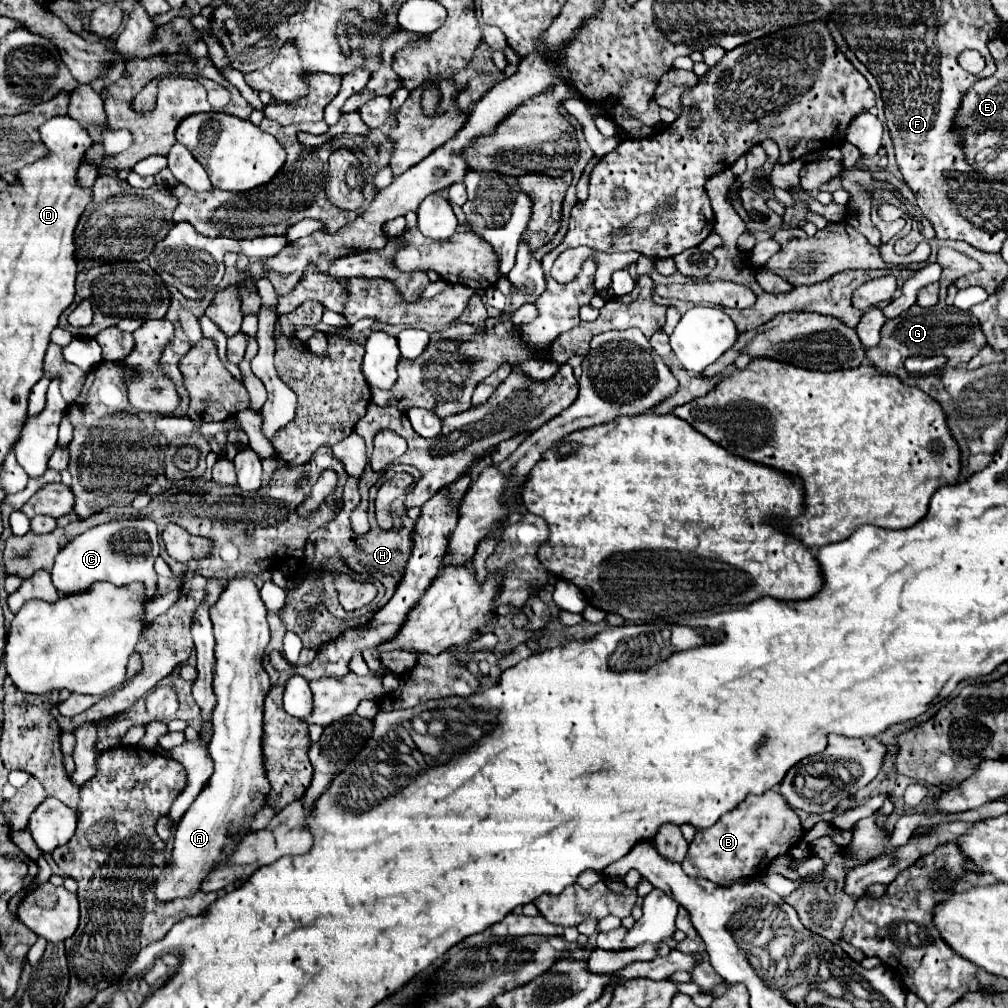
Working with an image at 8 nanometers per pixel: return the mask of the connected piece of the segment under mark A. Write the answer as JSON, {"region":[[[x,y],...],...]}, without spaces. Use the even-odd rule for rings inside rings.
{"region":[[[231,578],[225,580],[223,592],[219,600],[211,606],[211,622],[215,628],[215,678],[213,688],[217,696],[217,706],[213,710],[213,736],[211,736],[211,760],[213,760],[213,774],[207,780],[207,786],[199,792],[199,796],[193,800],[189,810],[183,814],[179,828],[175,832],[175,846],[171,854],[171,862],[165,866],[161,876],[155,884],[155,894],[159,900],[175,900],[175,898],[187,898],[191,892],[200,888],[201,883],[208,875],[208,871],[214,864],[221,862],[232,854],[237,842],[235,836],[241,832],[241,828],[247,826],[251,816],[263,806],[263,796],[269,794],[271,784],[265,774],[263,764],[263,700],[265,694],[271,688],[269,674],[263,668],[263,652],[269,644],[269,622],[267,622],[267,608],[259,596],[259,588],[251,578]]]}

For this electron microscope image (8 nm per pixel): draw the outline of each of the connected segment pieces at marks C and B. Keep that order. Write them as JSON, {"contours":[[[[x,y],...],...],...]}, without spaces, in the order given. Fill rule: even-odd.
{"contours":[[[[131,518],[131,520],[107,522],[73,538],[57,554],[51,578],[61,594],[85,592],[93,582],[99,580],[111,582],[115,586],[123,586],[129,582],[143,582],[147,586],[149,598],[153,598],[157,592],[157,582],[155,582],[157,574],[153,570],[157,554],[159,554],[159,540],[157,540],[157,526],[153,520]],[[119,560],[131,560],[131,564],[119,564]]],[[[767,790],[761,796],[747,796],[731,812],[723,814],[711,828],[697,830],[683,864],[689,876],[707,878],[715,884],[727,886],[743,876],[761,874],[775,856],[789,852],[789,848],[799,840],[801,822],[797,812],[783,800],[781,794]]]]}

